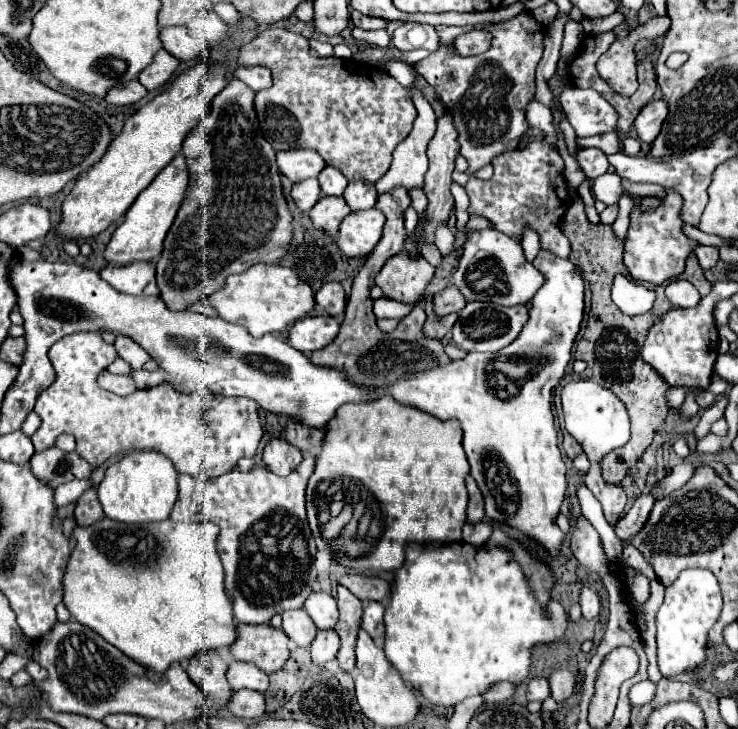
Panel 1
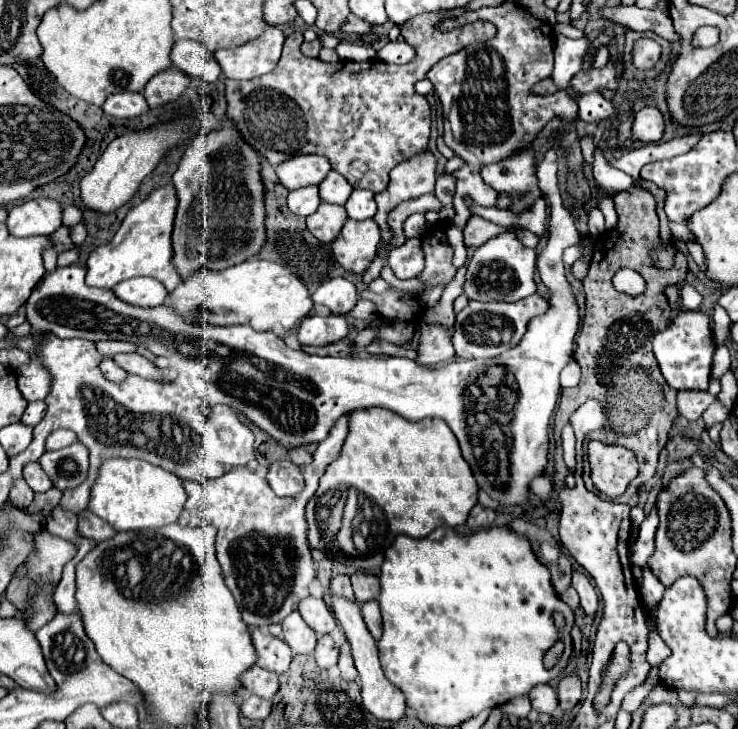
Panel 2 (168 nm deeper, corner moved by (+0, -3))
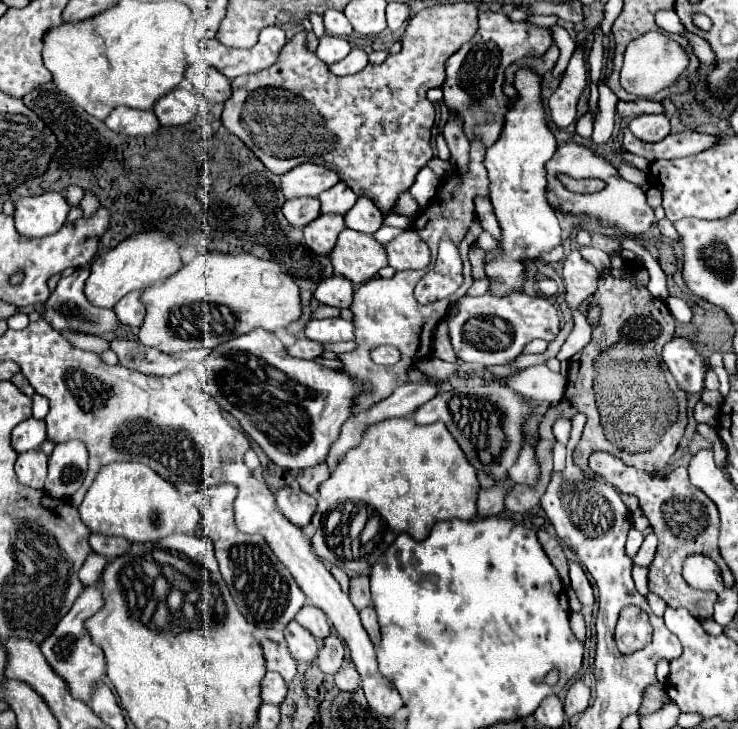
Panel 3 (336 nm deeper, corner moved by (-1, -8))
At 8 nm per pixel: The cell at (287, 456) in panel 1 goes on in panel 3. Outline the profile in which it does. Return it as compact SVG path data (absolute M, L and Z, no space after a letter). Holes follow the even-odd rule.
M284 486L276 492L276 502L282 514L296 526L304 526L310 522L316 510L316 498L300 490L298 486Z

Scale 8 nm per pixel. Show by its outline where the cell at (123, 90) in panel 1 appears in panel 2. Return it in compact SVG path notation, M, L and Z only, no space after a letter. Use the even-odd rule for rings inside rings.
M115 93L109 95L103 111L111 117L119 117L119 119L131 119L131 117L139 117L143 113L147 113L147 101L141 93Z

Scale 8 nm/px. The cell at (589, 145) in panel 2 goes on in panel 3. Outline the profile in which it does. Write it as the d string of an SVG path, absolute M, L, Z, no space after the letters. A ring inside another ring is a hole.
M588 111L576 123L576 132L583 138L590 138L593 132L593 117Z

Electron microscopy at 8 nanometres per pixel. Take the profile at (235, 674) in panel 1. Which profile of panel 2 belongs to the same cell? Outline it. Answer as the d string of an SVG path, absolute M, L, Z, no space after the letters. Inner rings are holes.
M253 665L249 671L241 675L241 683L249 693L259 695L263 699L271 699L279 689L279 675Z

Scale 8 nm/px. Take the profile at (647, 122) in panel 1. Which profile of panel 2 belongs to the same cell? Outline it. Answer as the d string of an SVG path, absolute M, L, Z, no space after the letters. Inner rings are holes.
M643 107L635 113L633 127L631 127L633 139L641 143L657 143L661 141L665 133L665 119L657 107Z

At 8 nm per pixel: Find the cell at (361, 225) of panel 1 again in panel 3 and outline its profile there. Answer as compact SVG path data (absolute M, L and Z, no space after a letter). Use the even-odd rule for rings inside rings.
M352 228L340 232L338 242L330 254L334 272L348 278L354 284L364 284L374 278L380 268L388 264L384 244L374 234L362 234Z

